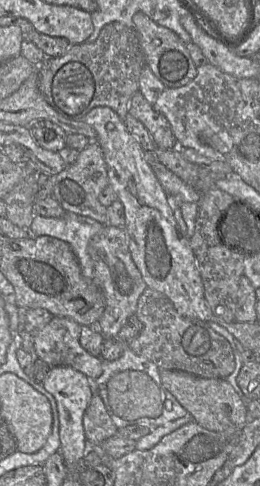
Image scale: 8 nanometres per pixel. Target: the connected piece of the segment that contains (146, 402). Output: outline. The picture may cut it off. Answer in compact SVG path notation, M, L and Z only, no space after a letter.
M123 343L121 357L103 361L103 373L92 381L92 394L97 392L117 429L130 425L144 425L155 429L188 414L187 410L164 387L159 368L145 357L136 355Z

